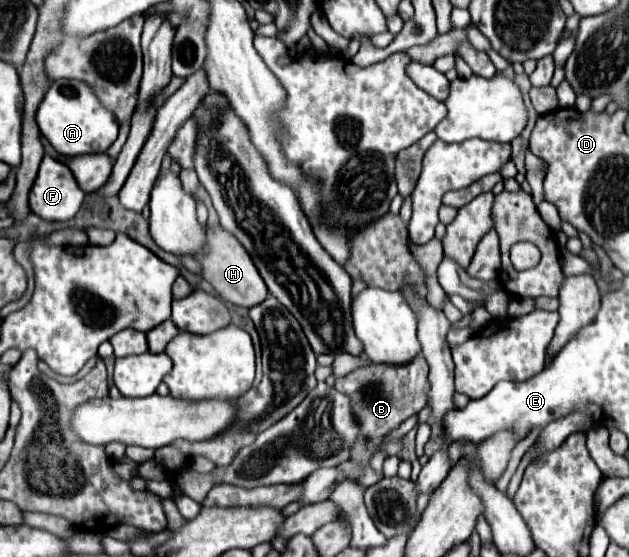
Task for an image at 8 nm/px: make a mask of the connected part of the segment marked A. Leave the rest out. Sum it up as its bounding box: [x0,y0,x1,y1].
[36,79,118,155]

